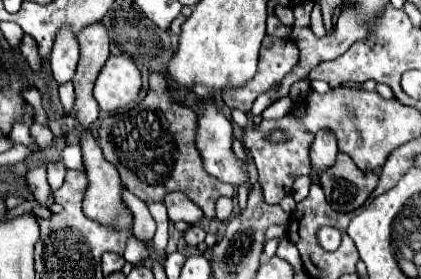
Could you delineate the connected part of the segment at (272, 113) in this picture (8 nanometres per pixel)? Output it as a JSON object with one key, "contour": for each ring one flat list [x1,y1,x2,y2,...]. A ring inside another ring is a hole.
{"contour":[[286,96,286,98,280,98,280,100,276,100,274,104,270,104,264,112,262,112,262,118,264,120,276,120,276,118,282,118,282,116,286,116,288,112,290,112,290,108,292,108,292,100]]}

